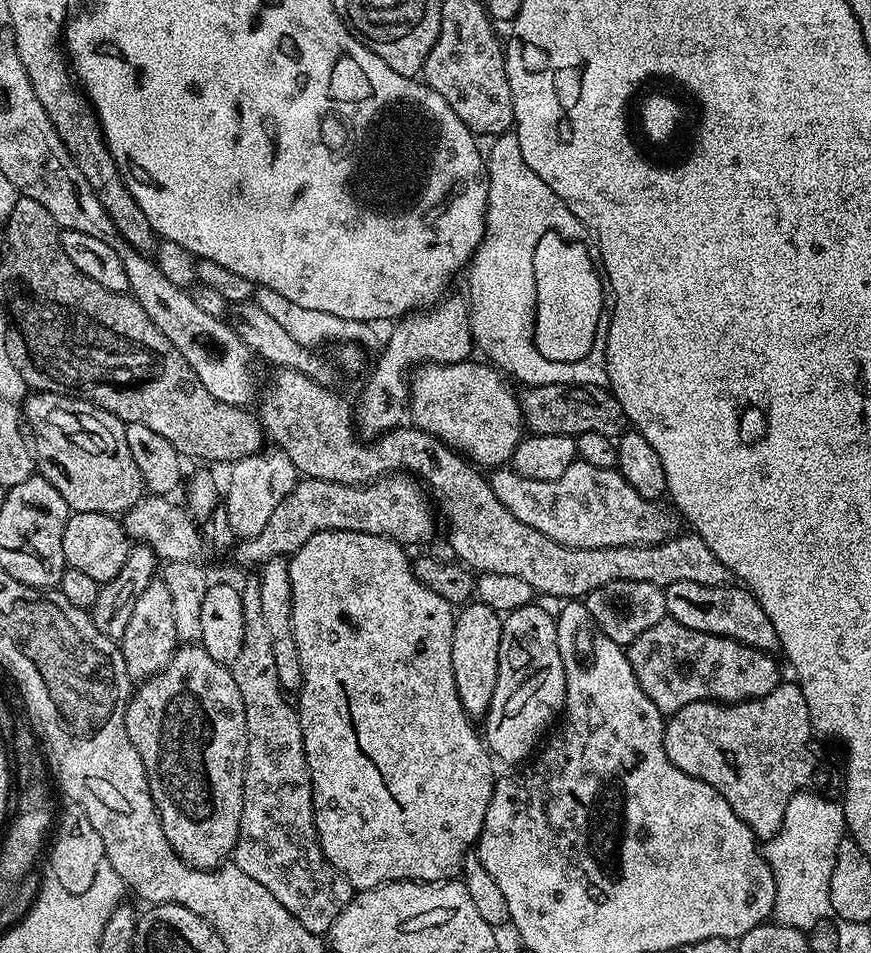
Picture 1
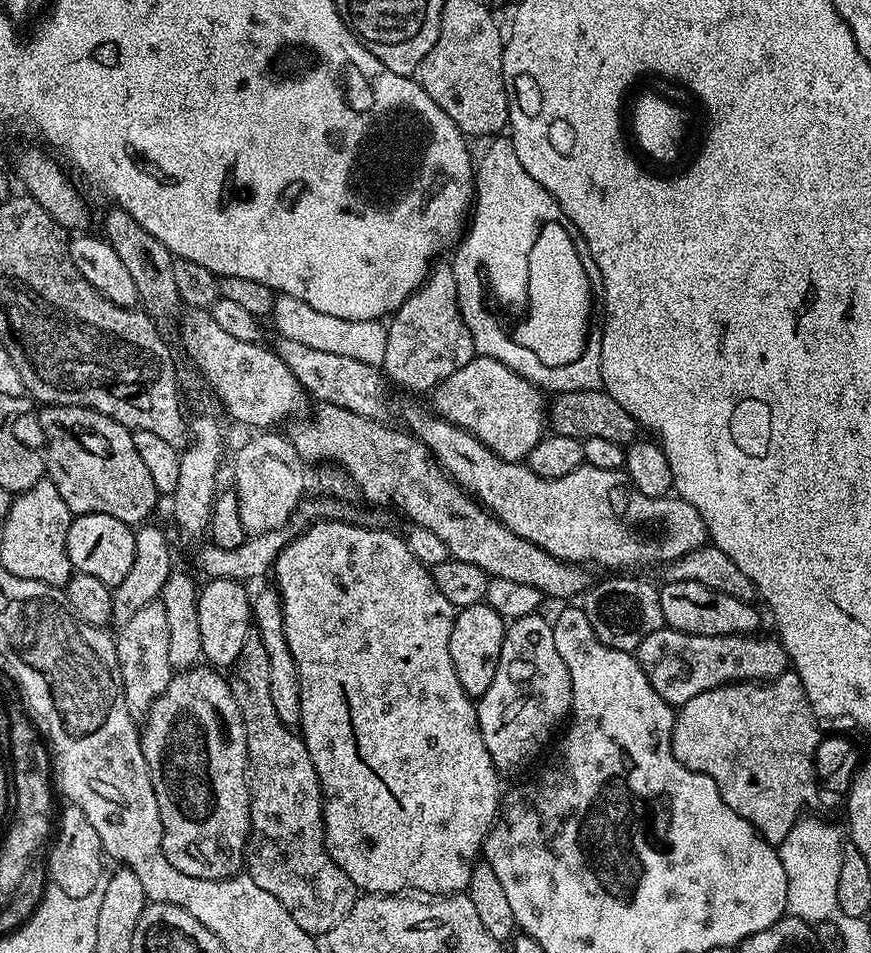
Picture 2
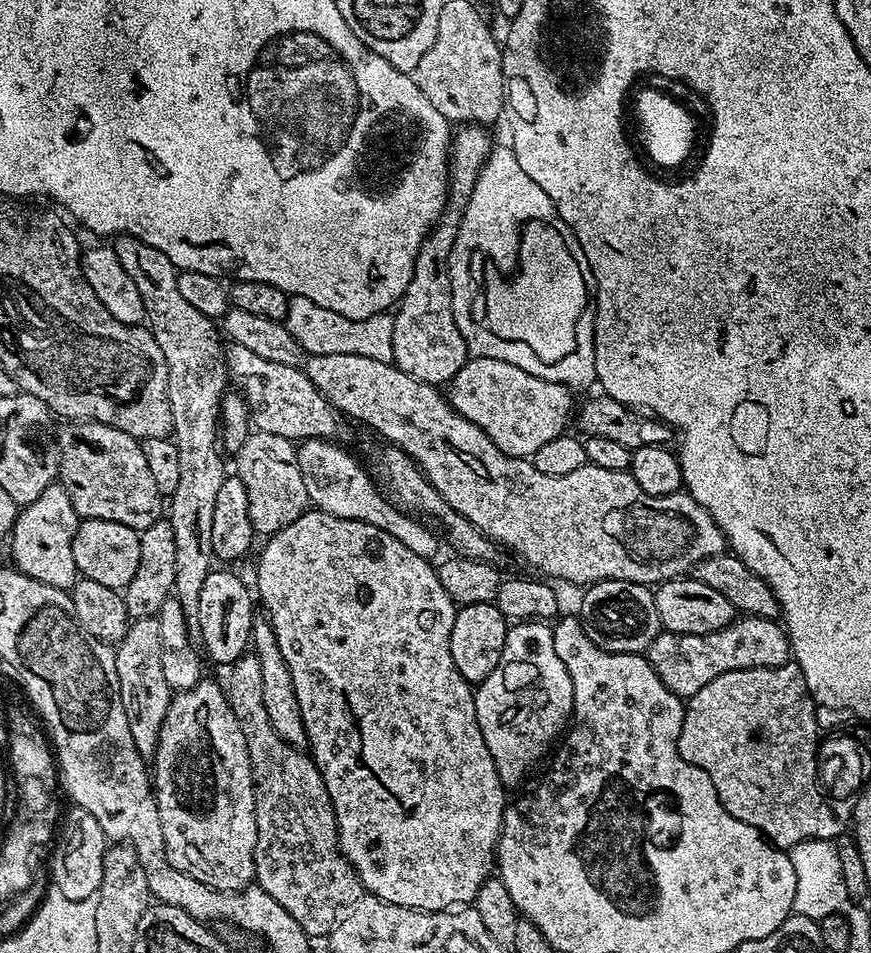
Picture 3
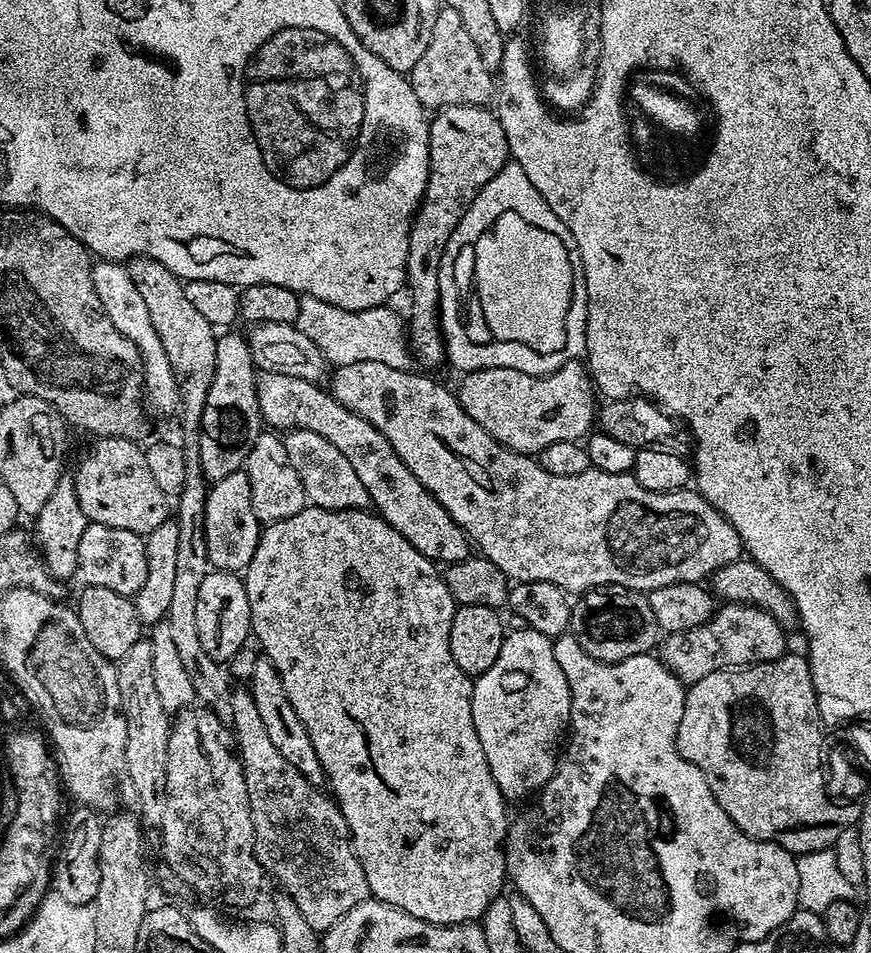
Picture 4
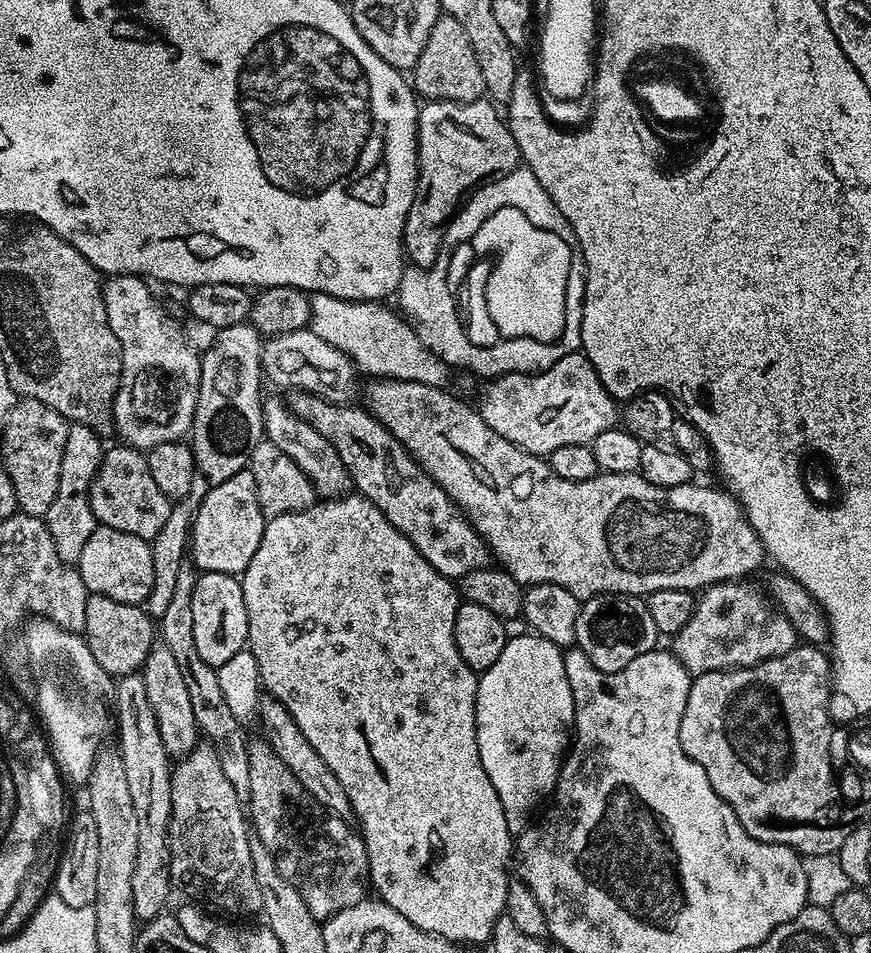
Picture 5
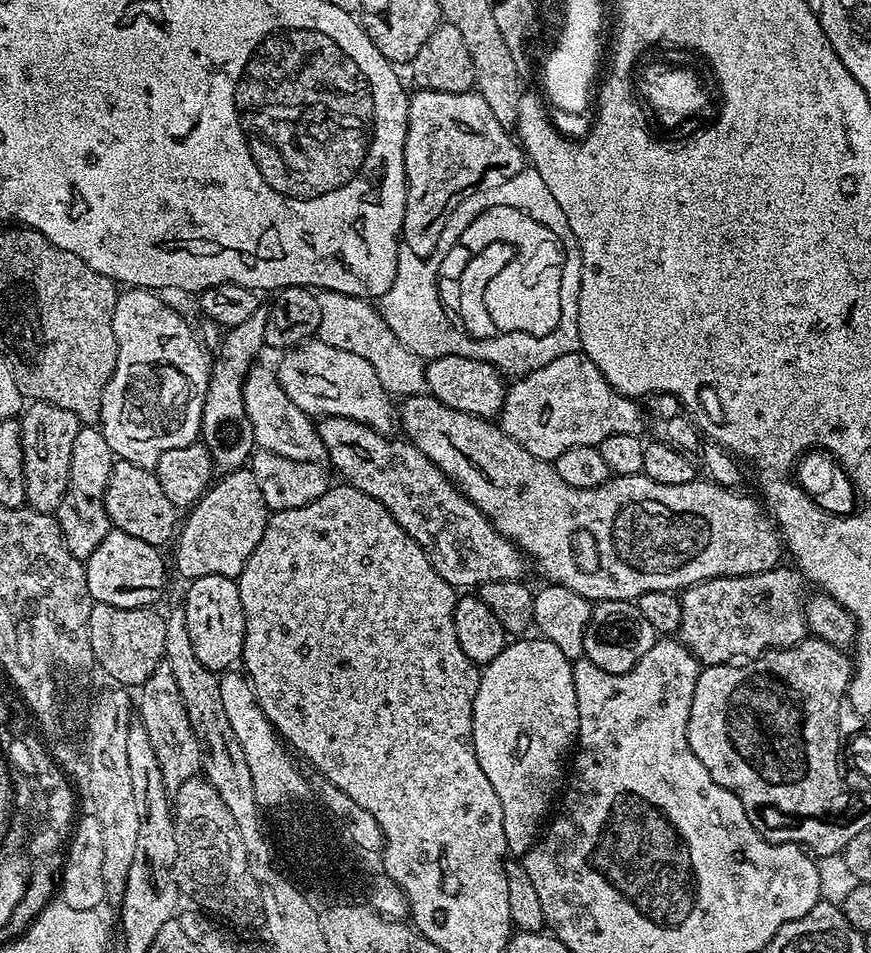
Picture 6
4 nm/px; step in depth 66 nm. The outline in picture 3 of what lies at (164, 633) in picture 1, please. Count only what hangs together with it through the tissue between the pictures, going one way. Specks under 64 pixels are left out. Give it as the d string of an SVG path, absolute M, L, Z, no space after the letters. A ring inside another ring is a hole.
M155 616L132 620L126 634L114 648L122 706L126 710L126 722L130 722L130 738L134 738L134 746L138 746L141 756L145 758L156 755L158 734L174 695L162 674L163 649L162 630Z

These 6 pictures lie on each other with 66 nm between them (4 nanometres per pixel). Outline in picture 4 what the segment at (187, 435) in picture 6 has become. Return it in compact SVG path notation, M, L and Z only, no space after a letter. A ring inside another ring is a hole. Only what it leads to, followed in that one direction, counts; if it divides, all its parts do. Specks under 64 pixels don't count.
M97 259L92 266L92 281L94 291L98 293L98 302L106 318L114 322L114 330L118 330L140 352L142 371L144 373L143 387L152 395L152 404L168 416L172 411L180 408L180 386L176 383L176 376L172 373L170 358L166 358L166 350L160 341L158 330L154 330L154 322L150 322L150 310L146 306L138 286L134 286L134 278L130 278L127 267L119 260Z

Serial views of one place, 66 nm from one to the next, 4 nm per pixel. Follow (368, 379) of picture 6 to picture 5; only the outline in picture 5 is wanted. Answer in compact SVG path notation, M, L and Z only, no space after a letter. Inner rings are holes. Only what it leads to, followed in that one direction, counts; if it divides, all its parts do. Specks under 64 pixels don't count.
M309 328L302 331L294 331L290 334L282 334L269 337L263 346L263 370L265 379L268 379L276 386L284 388L283 390L302 391L314 393L334 404L351 403L352 396L357 395L358 384L356 388L357 367L351 358L347 357L342 351L316 336Z

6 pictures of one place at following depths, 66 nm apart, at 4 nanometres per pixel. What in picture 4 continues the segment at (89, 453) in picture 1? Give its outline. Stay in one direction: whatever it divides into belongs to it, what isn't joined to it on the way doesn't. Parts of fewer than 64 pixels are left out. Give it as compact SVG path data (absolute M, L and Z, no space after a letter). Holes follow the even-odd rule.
M106 436L95 441L96 449L77 466L74 483L78 504L89 522L130 530L139 536L149 536L170 516L169 497L158 490L150 466L146 466L145 449L135 440L121 436Z

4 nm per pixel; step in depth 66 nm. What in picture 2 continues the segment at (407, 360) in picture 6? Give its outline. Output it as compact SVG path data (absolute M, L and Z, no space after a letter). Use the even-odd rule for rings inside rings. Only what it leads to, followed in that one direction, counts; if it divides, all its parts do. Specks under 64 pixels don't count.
M284 293L277 295L270 318L283 339L299 342L328 354L342 354L368 365L380 366L384 363L387 327L381 321L344 319L319 313L301 299Z

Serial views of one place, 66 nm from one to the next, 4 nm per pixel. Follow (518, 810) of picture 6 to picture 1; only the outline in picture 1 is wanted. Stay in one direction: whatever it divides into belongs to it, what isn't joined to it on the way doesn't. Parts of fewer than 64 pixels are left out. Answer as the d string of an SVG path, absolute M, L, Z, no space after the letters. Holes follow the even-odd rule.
M533 602L507 613L502 626L498 682L494 682L494 695L490 698L487 714L482 717L482 739L497 761L505 760L508 766L516 766L527 761L537 751L538 745L549 735L550 729L563 713L566 698L566 670L562 666L562 658L558 651L556 619L548 612L544 612L537 603Z

